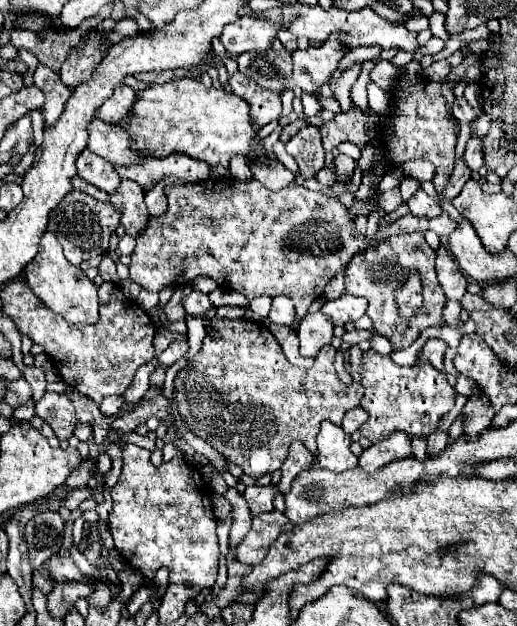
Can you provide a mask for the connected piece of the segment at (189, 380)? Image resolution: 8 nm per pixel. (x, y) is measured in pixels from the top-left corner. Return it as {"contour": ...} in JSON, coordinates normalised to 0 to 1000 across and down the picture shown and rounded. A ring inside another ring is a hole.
{"contour":[[[412,508],[408,514],[412,514],[412,524],[427,534],[427,540],[424,540],[424,543],[397,540],[397,546],[393,546],[385,565],[381,565],[373,575],[366,575],[354,591],[342,594],[342,601],[338,601],[342,655],[346,655],[346,661],[350,661],[354,674],[358,674],[358,681],[366,684],[366,690],[369,690],[373,696],[381,696],[381,700],[397,703],[400,709],[408,709],[435,735],[455,738],[478,760],[501,764],[501,760],[509,760],[509,757],[528,757],[532,751],[540,751],[544,741],[547,741],[551,732],[555,732],[555,719],[559,719],[559,712],[563,712],[567,703],[582,703],[582,706],[605,722],[605,728],[609,728],[609,725],[613,725],[617,677],[621,677],[625,671],[640,671],[644,677],[660,677],[660,668],[667,665],[667,658],[679,655],[679,652],[687,652],[687,649],[694,649],[694,639],[702,636],[702,617],[691,613],[691,610],[683,610],[679,617],[667,617],[667,613],[656,607],[656,601],[652,601],[652,594],[648,594],[648,585],[644,585],[644,578],[648,578],[648,556],[644,556],[640,550],[625,553],[621,562],[617,562],[613,572],[609,572],[609,581],[590,591],[590,588],[567,585],[567,581],[551,572],[551,565],[547,565],[547,559],[544,559],[544,550],[536,546],[536,540],[532,540],[513,521],[501,521],[497,514],[485,514],[485,511],[447,511],[447,508]]]}

